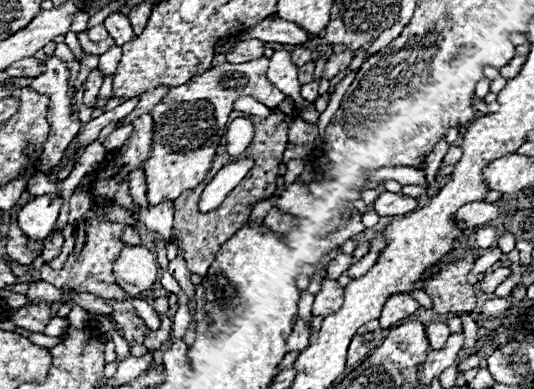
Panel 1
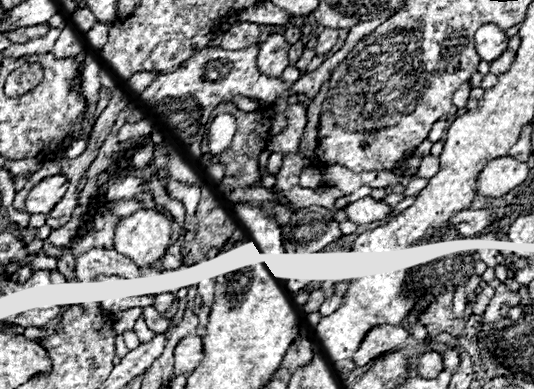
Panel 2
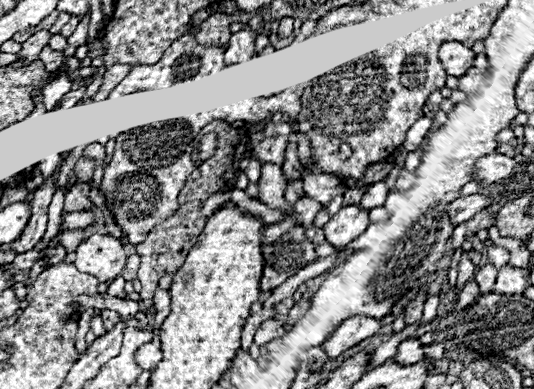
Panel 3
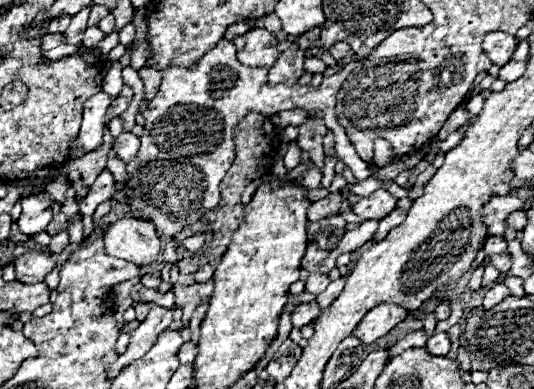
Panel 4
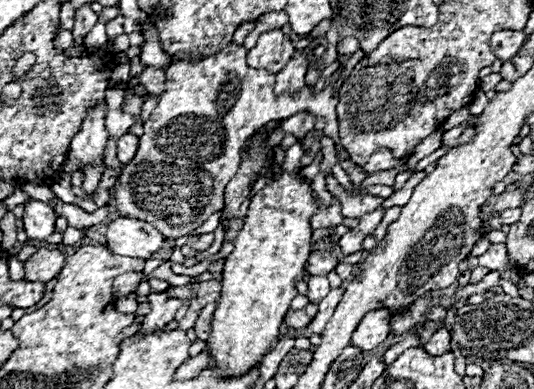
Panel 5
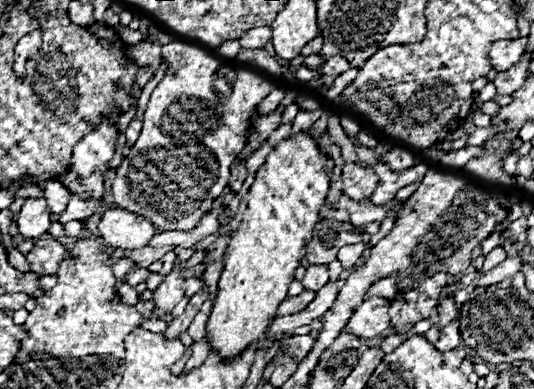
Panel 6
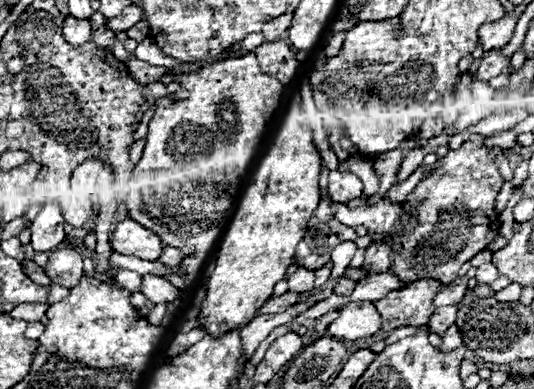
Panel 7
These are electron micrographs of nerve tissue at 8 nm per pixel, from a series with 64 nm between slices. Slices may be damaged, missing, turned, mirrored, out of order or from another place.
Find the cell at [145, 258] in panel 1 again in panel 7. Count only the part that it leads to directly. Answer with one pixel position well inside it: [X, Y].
[129, 238]

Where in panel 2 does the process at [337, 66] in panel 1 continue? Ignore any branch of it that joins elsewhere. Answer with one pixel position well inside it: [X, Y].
[328, 40]

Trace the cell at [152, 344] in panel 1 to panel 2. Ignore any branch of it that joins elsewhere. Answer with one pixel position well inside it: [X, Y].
[159, 325]

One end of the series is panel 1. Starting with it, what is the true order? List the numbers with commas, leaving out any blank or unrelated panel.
1, 2, 3, 4, 5, 6, 7

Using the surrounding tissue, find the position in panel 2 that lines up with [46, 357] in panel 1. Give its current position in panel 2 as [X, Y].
[51, 358]

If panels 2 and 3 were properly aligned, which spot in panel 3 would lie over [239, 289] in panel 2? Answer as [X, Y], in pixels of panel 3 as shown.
[189, 297]

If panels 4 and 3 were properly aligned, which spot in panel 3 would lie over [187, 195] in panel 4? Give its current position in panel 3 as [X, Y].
[150, 207]

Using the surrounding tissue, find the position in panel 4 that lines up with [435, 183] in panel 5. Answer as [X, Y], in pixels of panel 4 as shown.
[443, 181]

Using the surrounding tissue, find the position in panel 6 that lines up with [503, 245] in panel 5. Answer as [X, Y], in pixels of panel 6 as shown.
[525, 221]

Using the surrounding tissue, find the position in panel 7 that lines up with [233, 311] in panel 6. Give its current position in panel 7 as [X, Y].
[219, 306]

